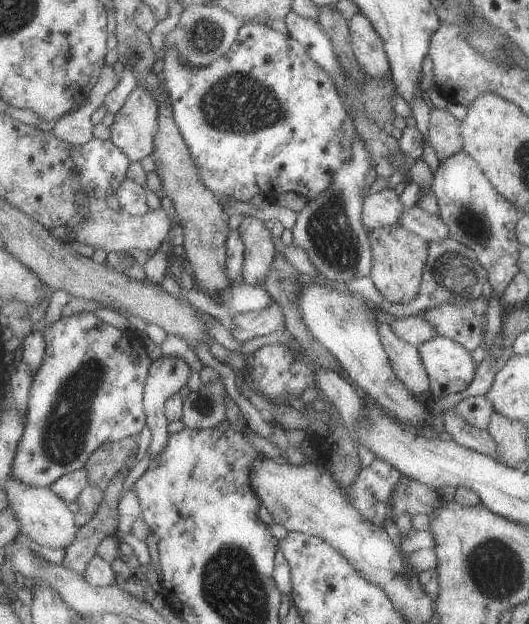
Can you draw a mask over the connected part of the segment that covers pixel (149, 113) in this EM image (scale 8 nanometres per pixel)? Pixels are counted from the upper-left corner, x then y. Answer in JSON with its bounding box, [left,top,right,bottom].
[109,86,157,162]

